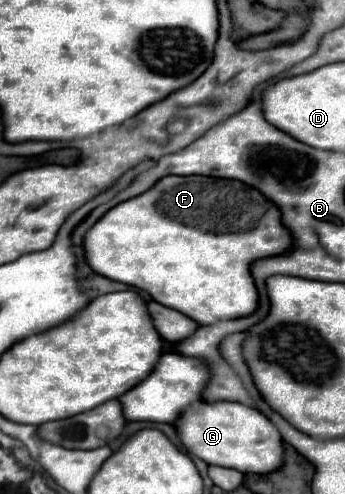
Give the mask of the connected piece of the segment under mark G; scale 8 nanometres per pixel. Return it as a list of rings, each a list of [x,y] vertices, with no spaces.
[[[201,402],[187,408],[177,420],[177,432],[181,442],[205,460],[209,466],[233,468],[241,474],[267,476],[283,466],[283,440],[273,422],[259,410],[237,402]]]

